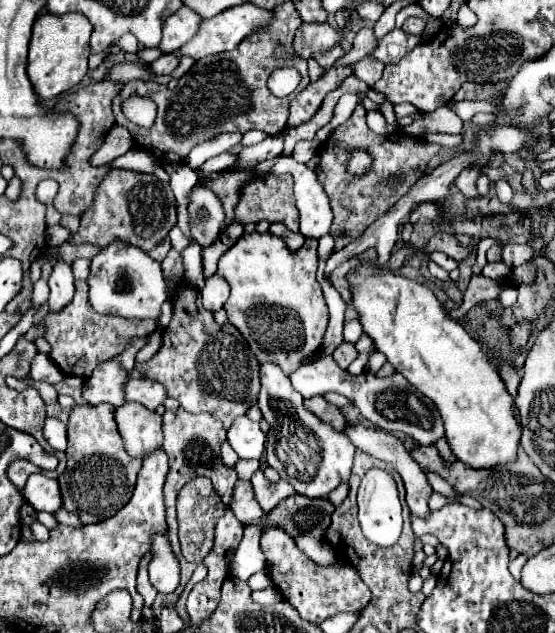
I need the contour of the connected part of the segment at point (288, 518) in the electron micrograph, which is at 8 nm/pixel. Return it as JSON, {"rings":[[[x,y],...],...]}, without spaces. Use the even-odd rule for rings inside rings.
{"rings":[[[292,494],[284,498],[274,510],[270,510],[268,526],[282,526],[290,536],[310,534],[322,538],[324,530],[330,524],[330,514],[334,506],[324,498],[306,498],[300,494]]]}

